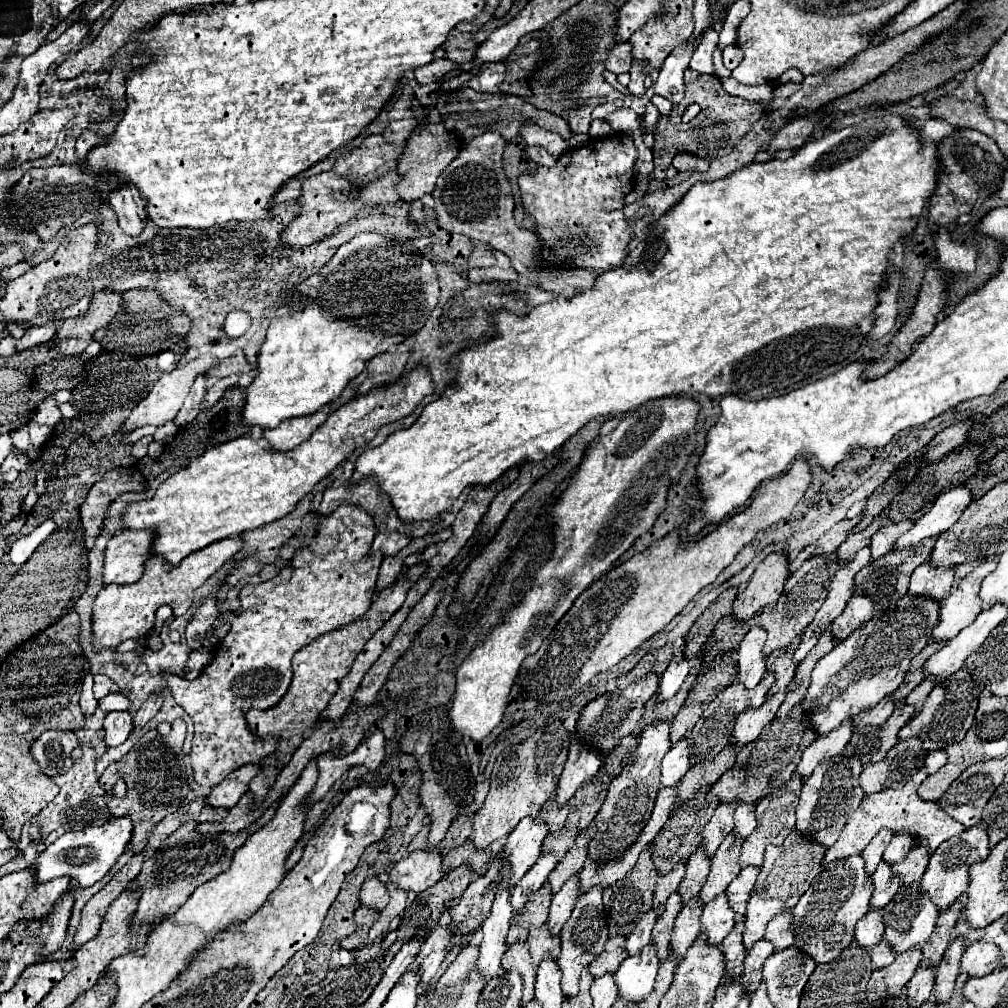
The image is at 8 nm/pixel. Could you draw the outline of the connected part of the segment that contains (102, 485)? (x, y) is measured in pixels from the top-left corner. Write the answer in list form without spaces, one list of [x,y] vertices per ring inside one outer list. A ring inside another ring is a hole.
[[[126,466],[106,472],[104,478],[90,488],[84,504],[80,506],[80,528],[84,532],[82,542],[86,550],[90,550],[90,546],[94,544],[108,504],[122,492],[144,490],[144,484],[146,480],[140,474],[140,470],[136,466]]]

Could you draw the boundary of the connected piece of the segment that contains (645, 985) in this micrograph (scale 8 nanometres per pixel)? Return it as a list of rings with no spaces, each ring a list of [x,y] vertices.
[[[646,946],[642,954],[628,956],[618,972],[614,974],[618,986],[618,998],[624,1004],[638,1004],[642,1002],[654,988],[654,978],[658,972],[658,958],[654,954],[654,946]]]

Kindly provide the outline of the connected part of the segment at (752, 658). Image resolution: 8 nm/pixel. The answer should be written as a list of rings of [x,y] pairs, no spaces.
[[[754,626],[738,646],[736,682],[740,682],[746,688],[754,688],[766,674],[766,658],[762,658],[764,640],[766,640],[766,632]]]

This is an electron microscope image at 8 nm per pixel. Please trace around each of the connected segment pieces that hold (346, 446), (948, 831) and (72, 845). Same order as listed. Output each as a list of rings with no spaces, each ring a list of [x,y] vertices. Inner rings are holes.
[[[418,370],[418,374],[410,374],[406,382],[396,382],[396,384],[390,384],[388,388],[386,386],[374,388],[368,394],[350,400],[348,404],[332,412],[328,420],[310,436],[310,440],[302,442],[294,450],[274,452],[270,450],[270,444],[264,438],[252,440],[246,436],[214,446],[206,450],[202,456],[192,458],[188,466],[184,466],[182,470],[172,474],[168,480],[164,480],[160,488],[156,490],[154,498],[126,504],[122,512],[122,528],[124,530],[150,530],[154,534],[150,556],[164,556],[166,562],[170,562],[172,566],[178,566],[188,554],[216,540],[224,540],[224,538],[242,534],[244,530],[258,528],[262,524],[274,522],[276,518],[282,518],[288,512],[292,512],[296,502],[302,500],[324,476],[328,476],[344,460],[348,452],[368,444],[376,436],[382,424],[408,416],[418,406],[418,402],[432,392],[434,392],[434,384],[430,376],[426,374],[426,370]]]
[[[918,770],[904,788],[886,788],[886,790],[880,790],[876,794],[866,796],[860,802],[858,810],[848,818],[836,844],[826,850],[824,864],[830,864],[832,860],[838,860],[838,858],[848,858],[852,854],[860,854],[864,850],[864,846],[878,834],[880,828],[890,828],[892,832],[908,832],[910,836],[914,836],[916,842],[926,842],[926,848],[930,852],[934,852],[944,840],[964,832],[962,824],[958,824],[950,816],[946,816],[938,808],[936,802],[924,802],[918,798],[916,790],[924,778],[926,778],[926,772]]]
[[[126,816],[118,818],[118,822],[108,822],[104,826],[88,828],[84,832],[64,832],[52,844],[48,844],[46,850],[42,850],[30,866],[36,874],[38,886],[62,876],[68,876],[74,886],[80,888],[92,886],[112,868],[116,858],[126,850],[130,834],[132,834],[132,820]]]

